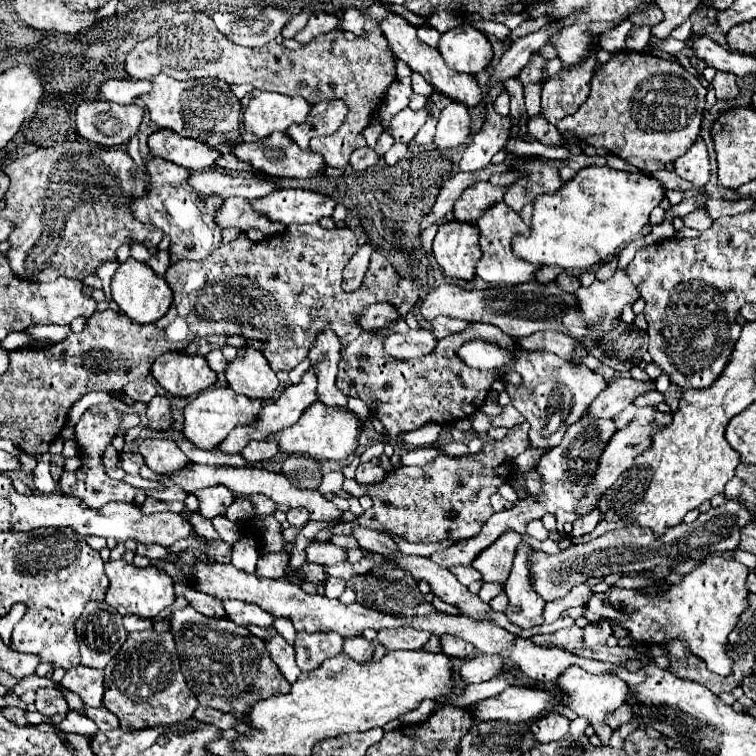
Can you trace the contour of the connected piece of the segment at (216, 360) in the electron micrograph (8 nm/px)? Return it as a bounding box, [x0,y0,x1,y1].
[205,350,227,372]

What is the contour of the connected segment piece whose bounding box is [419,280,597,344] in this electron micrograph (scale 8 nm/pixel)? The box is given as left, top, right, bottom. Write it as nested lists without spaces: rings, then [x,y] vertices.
[[[529,280],[517,286],[511,286],[511,284],[491,286],[487,290],[465,290],[455,284],[441,284],[425,296],[425,300],[419,306],[419,314],[425,320],[435,320],[437,316],[449,316],[449,318],[461,318],[467,322],[487,322],[501,328],[505,334],[513,338],[529,336],[539,330],[557,330],[575,340],[587,340],[587,344],[593,344],[593,340],[597,338],[583,324],[583,318],[579,316],[579,310],[577,310],[575,294],[567,294],[559,290],[553,282],[545,286],[545,284],[537,284]]]

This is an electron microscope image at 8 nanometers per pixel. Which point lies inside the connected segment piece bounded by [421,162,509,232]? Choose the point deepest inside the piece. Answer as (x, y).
(450, 190)

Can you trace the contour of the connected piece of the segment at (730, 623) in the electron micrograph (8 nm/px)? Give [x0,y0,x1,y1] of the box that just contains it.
[587,554,749,676]

